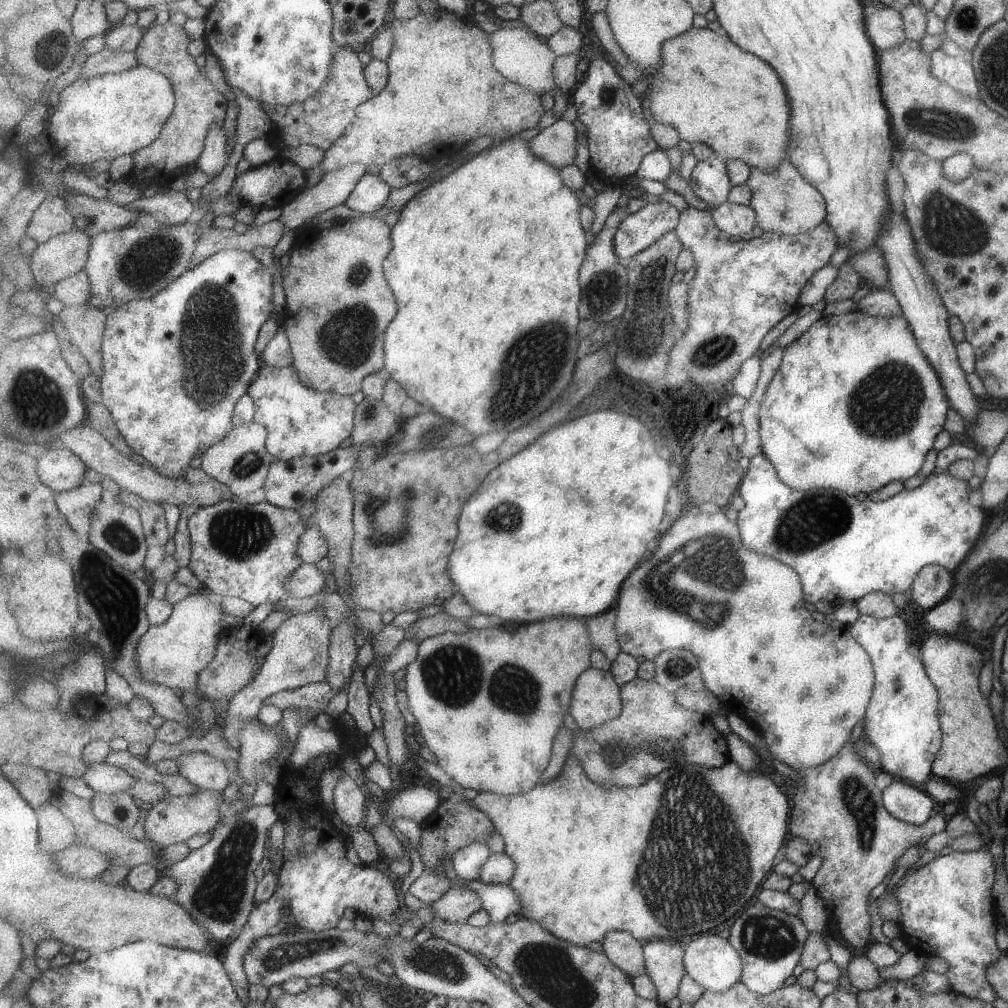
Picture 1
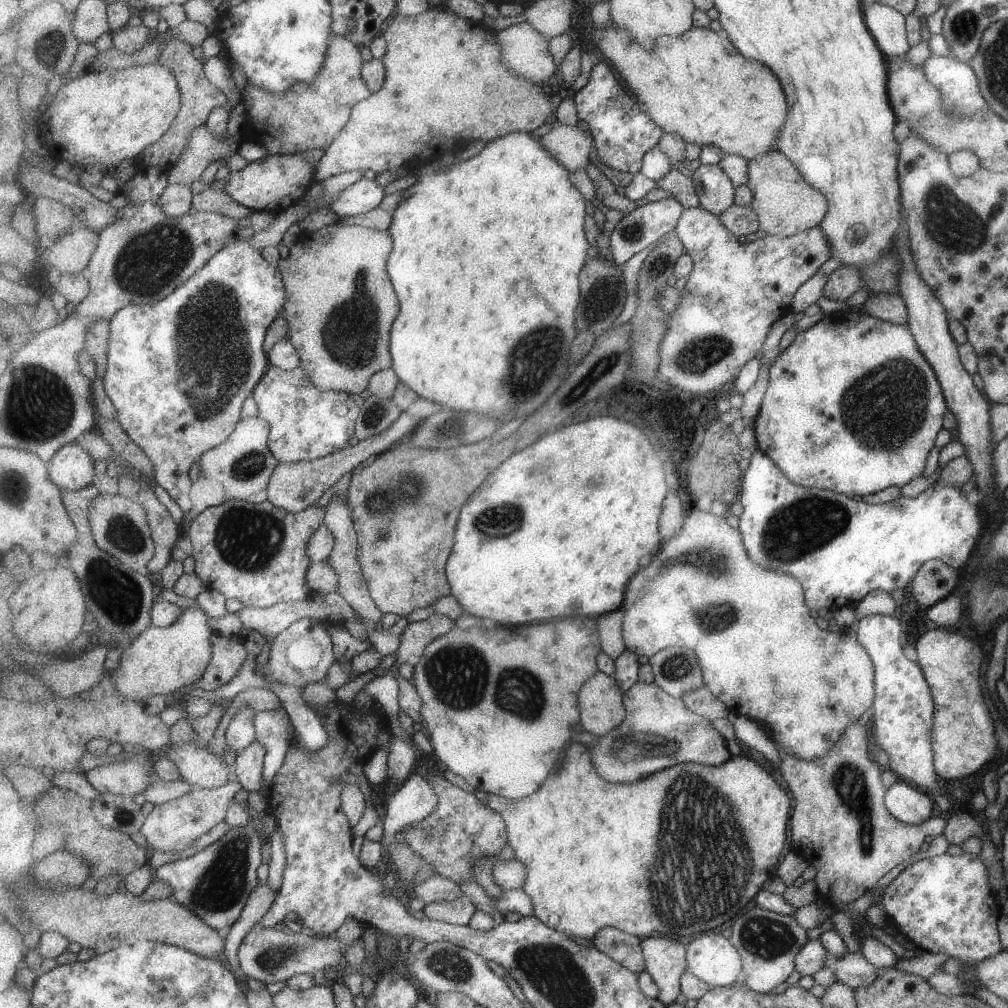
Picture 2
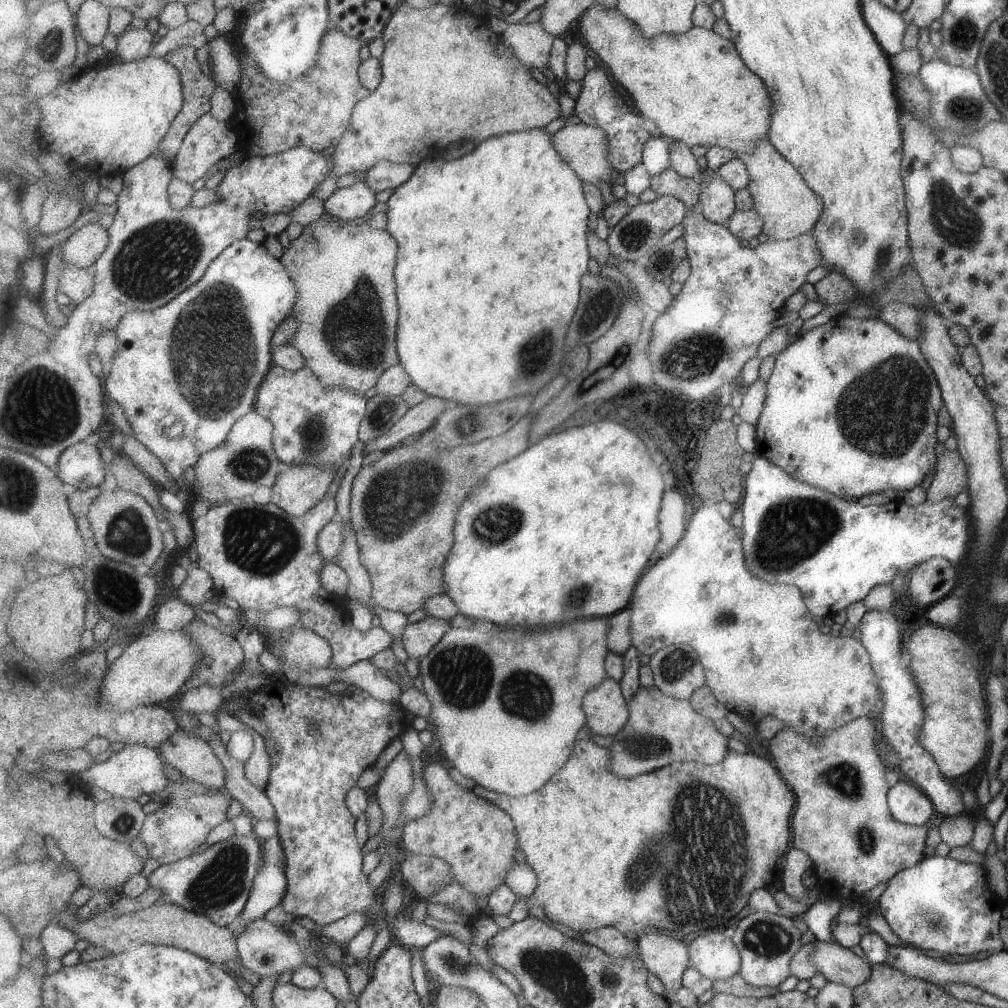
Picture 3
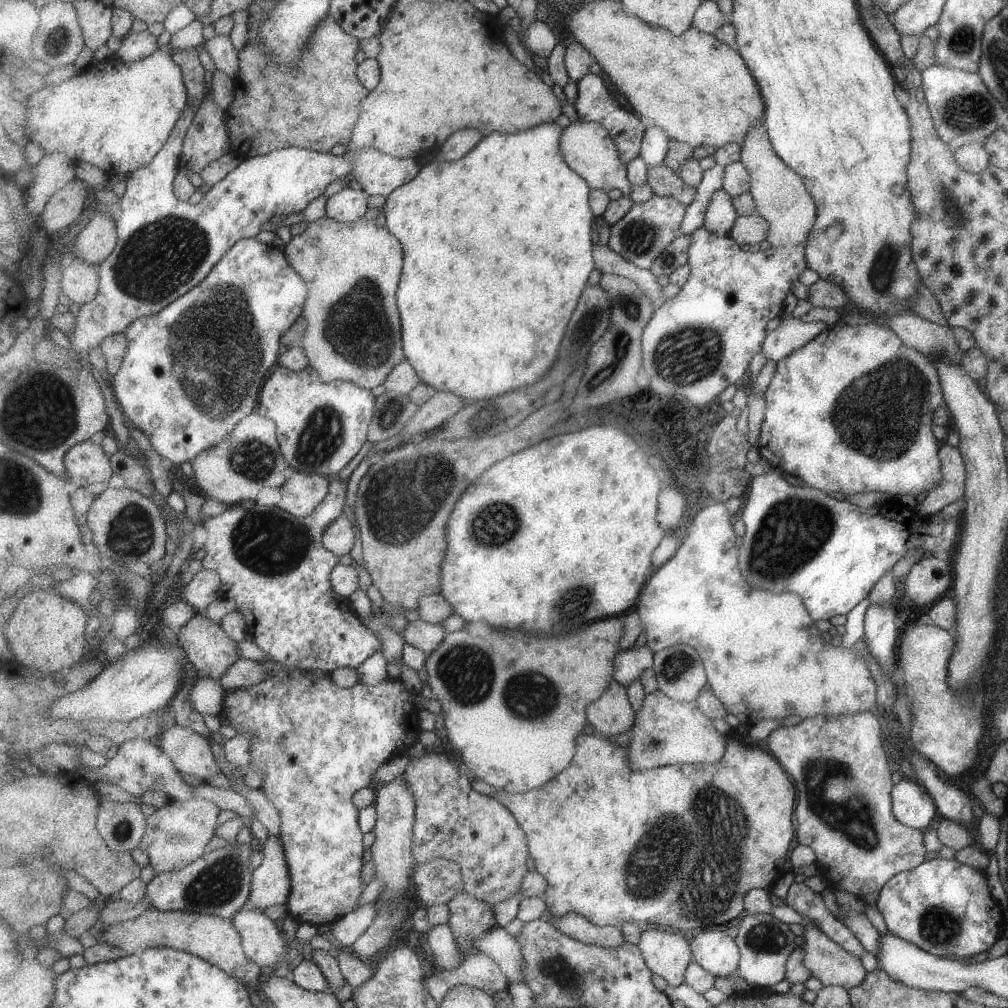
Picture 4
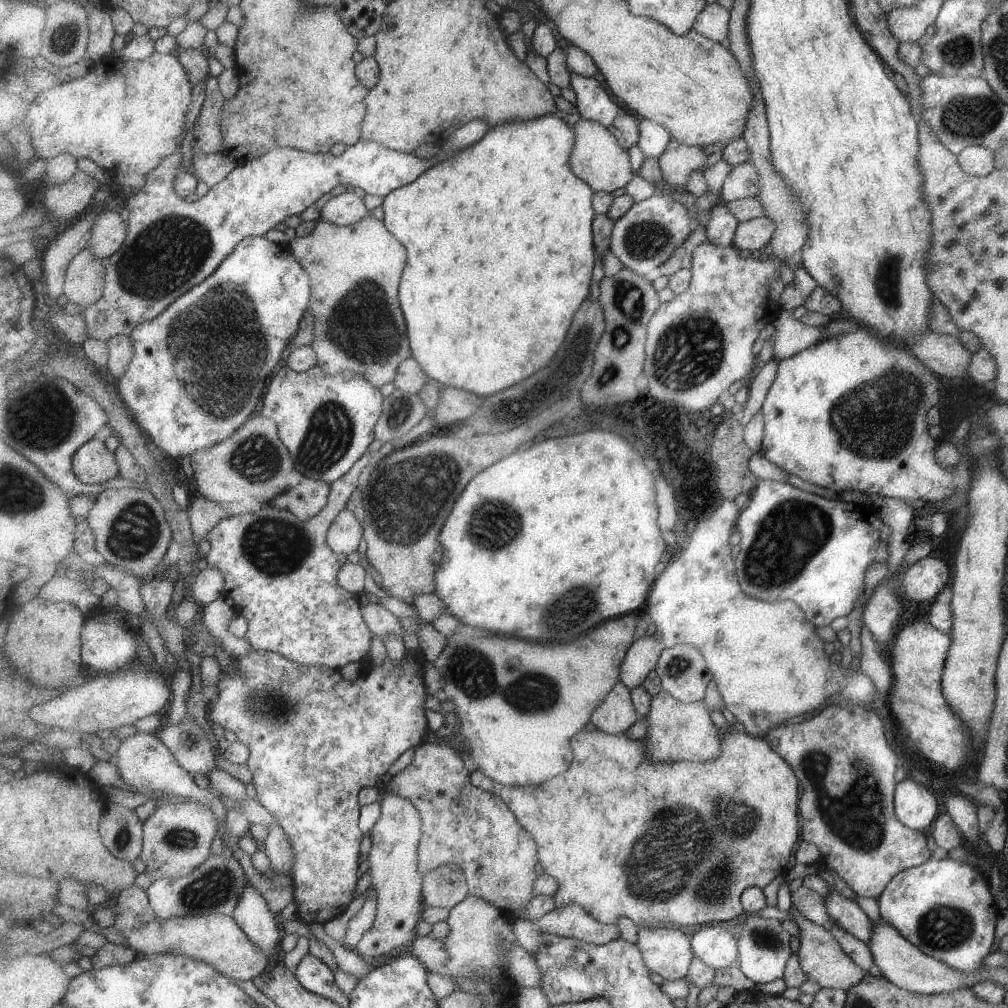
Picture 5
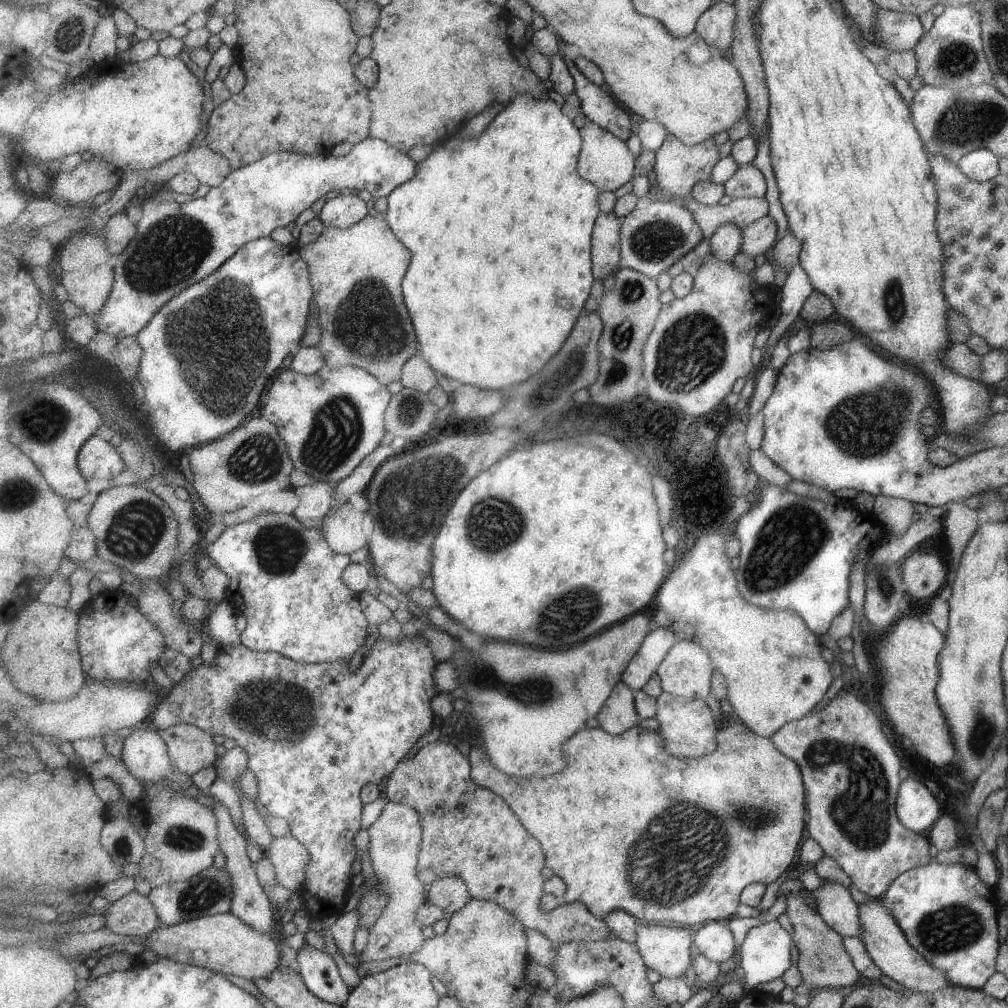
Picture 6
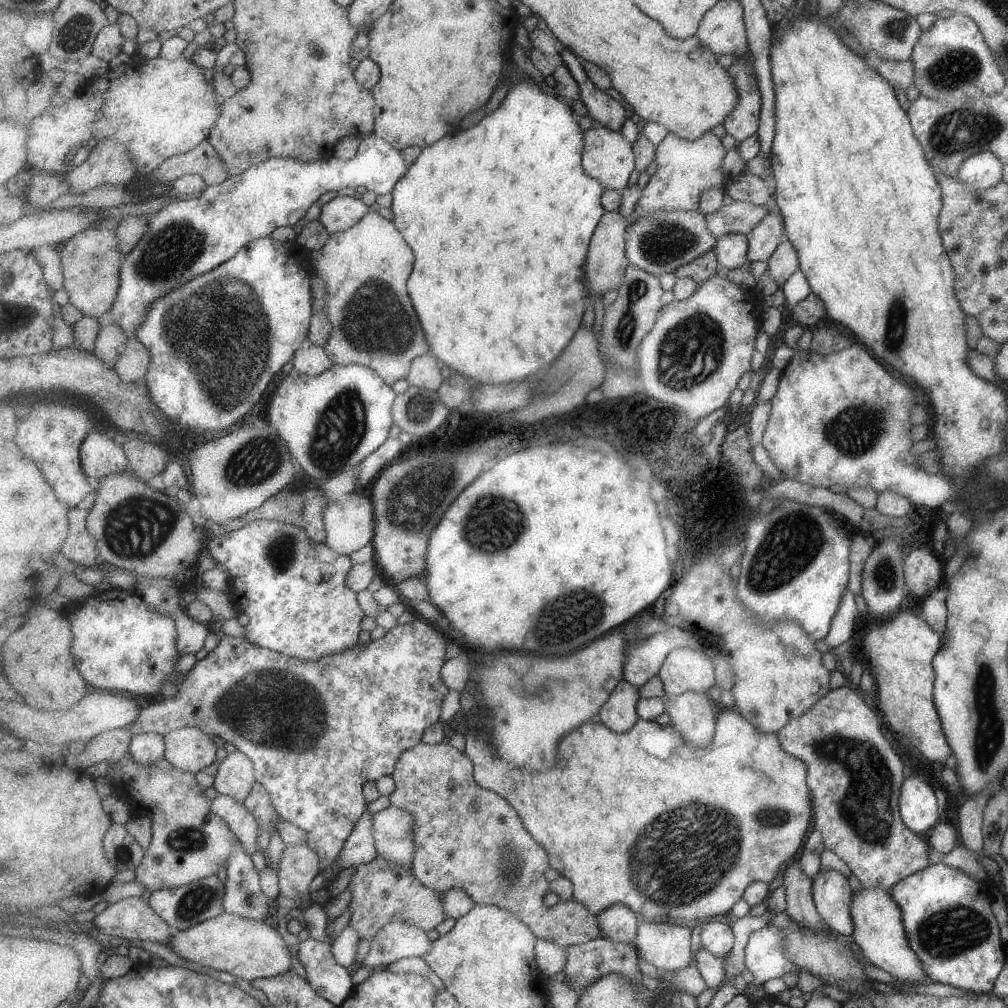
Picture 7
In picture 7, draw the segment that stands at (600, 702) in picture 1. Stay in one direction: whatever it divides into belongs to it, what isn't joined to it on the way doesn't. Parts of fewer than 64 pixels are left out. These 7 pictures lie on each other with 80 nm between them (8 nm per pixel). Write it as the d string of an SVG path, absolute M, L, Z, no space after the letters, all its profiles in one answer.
M623 679L602 706L600 720L616 733L626 733L638 723L640 690L627 679Z

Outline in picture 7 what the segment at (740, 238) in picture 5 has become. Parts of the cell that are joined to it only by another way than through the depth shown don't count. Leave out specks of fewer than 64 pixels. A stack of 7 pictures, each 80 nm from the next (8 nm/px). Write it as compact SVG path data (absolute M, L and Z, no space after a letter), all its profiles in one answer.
M781 212L769 213L750 235L748 258L750 261L768 261L785 240L786 222Z

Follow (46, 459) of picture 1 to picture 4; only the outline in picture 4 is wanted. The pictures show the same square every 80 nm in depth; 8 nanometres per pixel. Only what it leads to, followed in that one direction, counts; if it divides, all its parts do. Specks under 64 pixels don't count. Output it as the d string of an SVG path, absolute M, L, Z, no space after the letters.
M90 439L71 448L66 456L66 467L69 480L79 488L93 482L107 482L114 474L111 457Z

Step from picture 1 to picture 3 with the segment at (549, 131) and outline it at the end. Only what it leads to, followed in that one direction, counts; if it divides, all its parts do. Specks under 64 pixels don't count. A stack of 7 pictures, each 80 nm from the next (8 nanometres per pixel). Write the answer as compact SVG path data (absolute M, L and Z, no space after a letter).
M567 122L552 137L554 138L554 145L559 154L563 156L571 168L575 169L575 172L585 183L593 183L594 185L601 186L603 182L607 182L611 186L613 183L613 174L619 172L609 160L608 152L610 144L605 130L583 122L578 124Z

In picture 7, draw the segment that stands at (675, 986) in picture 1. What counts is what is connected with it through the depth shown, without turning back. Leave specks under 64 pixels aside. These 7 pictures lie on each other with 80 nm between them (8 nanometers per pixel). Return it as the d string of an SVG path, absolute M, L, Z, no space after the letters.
M642 919L633 944L638 948L640 956L654 965L659 973L673 974L688 967L693 960L691 928L687 926Z

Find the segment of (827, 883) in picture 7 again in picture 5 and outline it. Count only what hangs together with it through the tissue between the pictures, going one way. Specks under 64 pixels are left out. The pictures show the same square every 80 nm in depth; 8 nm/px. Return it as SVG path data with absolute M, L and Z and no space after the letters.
M829 889L823 899L824 909L830 919L857 940L868 944L871 922L856 902L846 899L832 889Z

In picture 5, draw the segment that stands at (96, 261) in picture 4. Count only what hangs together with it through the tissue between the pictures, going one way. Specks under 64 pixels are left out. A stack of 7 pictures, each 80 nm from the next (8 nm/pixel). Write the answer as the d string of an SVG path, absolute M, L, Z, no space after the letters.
M103 211L99 215L87 247L91 247L96 257L107 260L123 246L127 238L128 222L115 211Z

